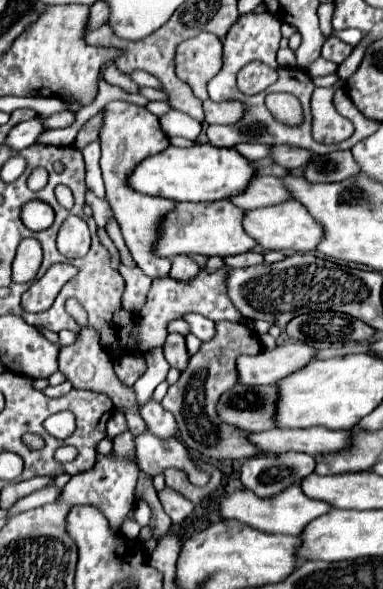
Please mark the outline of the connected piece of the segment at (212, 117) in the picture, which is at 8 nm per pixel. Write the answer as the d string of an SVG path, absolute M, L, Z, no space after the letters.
M205 100L203 110L207 124L235 124L245 116L247 106L239 100L227 100L227 102Z

